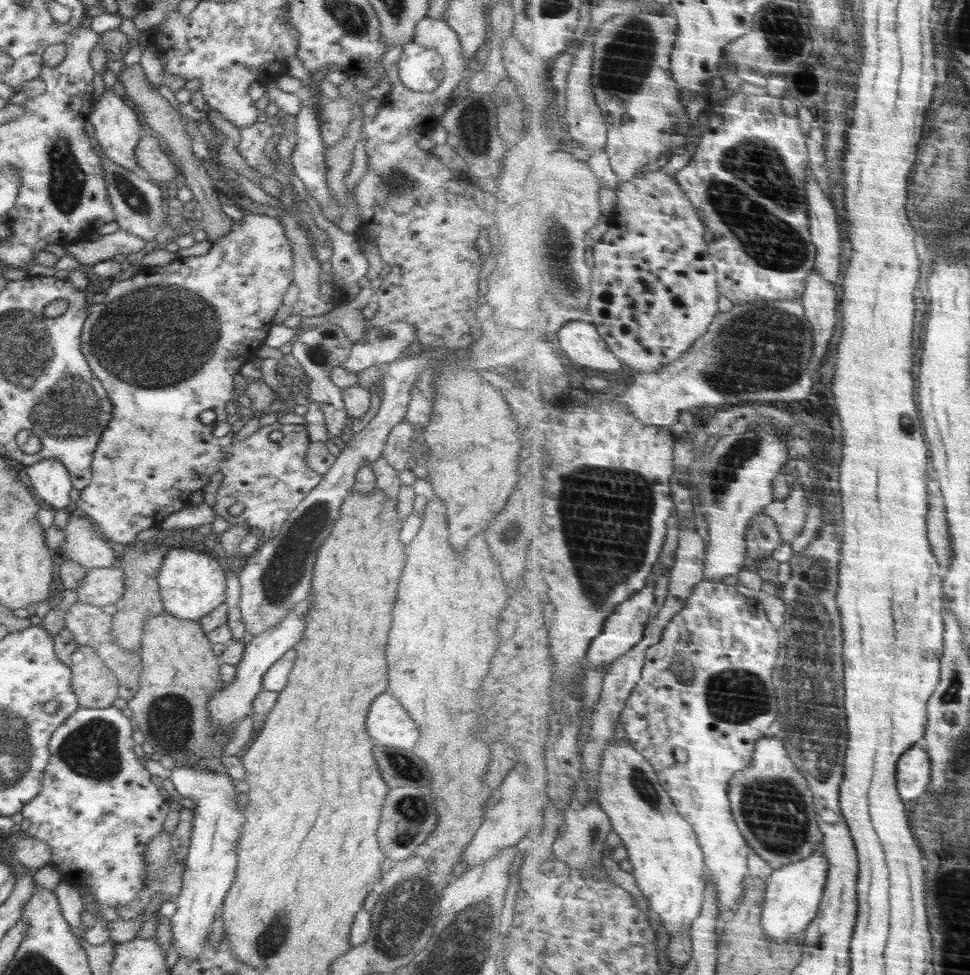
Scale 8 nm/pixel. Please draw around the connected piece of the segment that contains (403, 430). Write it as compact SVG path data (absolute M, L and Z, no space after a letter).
M404 420L392 428L386 439L383 457L388 462L388 466L392 466L392 469L397 472L397 475L407 468L407 461L413 458L412 450L415 443L412 436L414 434L414 426Z

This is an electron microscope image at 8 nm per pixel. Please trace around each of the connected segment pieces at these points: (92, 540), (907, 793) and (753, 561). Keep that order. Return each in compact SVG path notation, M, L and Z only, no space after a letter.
M71 515L68 526L64 529L66 536L62 542L58 557L68 558L86 569L108 568L116 564L116 555L103 534L86 516Z
M925 744L912 746L899 762L899 789L904 800L928 794L933 781L933 762Z
M762 512L760 517L756 516L748 528L749 559L744 570L758 568L756 564L767 556L772 556L774 550L778 550L783 543L784 540L778 531L778 521L765 512Z

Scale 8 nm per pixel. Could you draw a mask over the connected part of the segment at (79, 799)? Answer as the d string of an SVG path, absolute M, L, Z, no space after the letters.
M78 707L60 726L55 728L49 742L49 761L43 774L43 783L41 791L28 803L22 807L21 813L24 819L30 821L30 826L26 832L29 837L37 838L48 844L51 852L51 866L55 866L61 875L61 881L68 885L78 887L86 886L88 892L96 897L96 901L100 904L112 907L114 911L120 907L132 903L136 899L136 895L142 891L144 881L146 881L146 859L145 846L156 838L163 831L163 824L166 815L171 811L168 803L169 799L160 795L160 790L152 781L150 781L150 773L144 765L138 761L138 757L134 753L134 739L132 733L135 731L133 719L127 711L118 709L117 707Z

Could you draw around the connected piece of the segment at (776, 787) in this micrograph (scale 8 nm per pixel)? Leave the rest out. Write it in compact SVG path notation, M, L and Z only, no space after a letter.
M779 736L757 741L755 757L750 768L736 773L731 781L730 794L736 820L751 843L751 848L756 849L774 869L801 862L822 848L825 834L823 828L820 828L819 812L814 808L814 792L810 790L806 776L798 770L796 762L788 754L786 742Z

